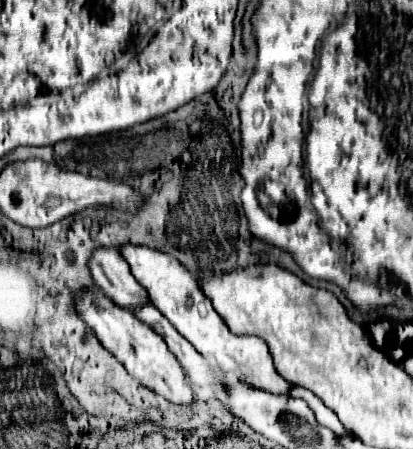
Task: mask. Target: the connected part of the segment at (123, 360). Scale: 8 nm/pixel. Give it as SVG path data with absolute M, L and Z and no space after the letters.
M94 288L94 292L78 292L74 308L78 308L78 316L82 316L82 322L88 324L92 332L96 332L98 342L110 354L114 354L120 364L124 364L132 378L146 384L172 404L190 404L194 400L194 390L190 384L186 384L184 372L174 354L168 350L162 336L158 336L150 326L134 318L132 312L126 312L126 308L118 308L118 304L114 304L108 296L102 296L100 288Z

